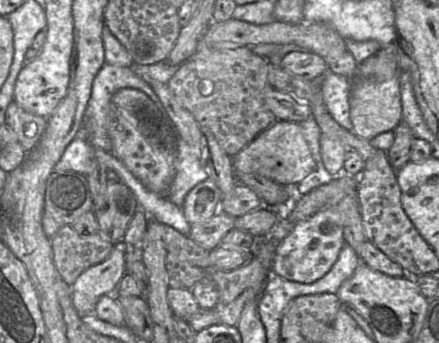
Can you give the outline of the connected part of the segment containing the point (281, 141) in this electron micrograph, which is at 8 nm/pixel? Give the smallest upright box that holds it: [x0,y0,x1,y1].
[232,120,317,186]

